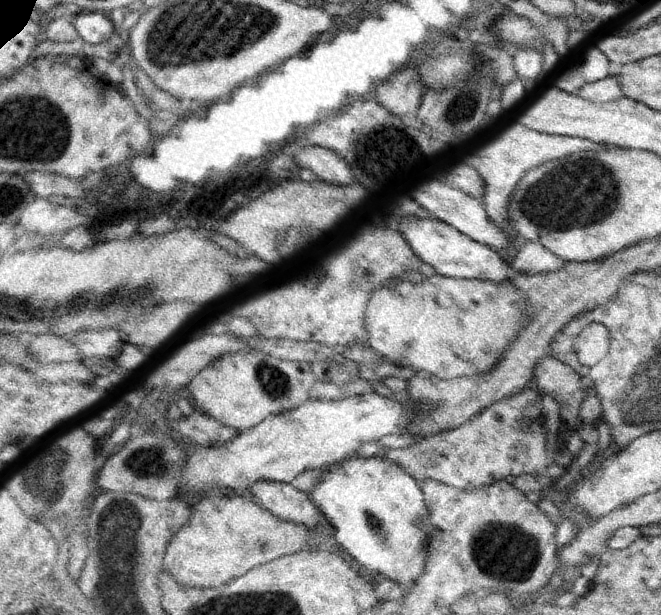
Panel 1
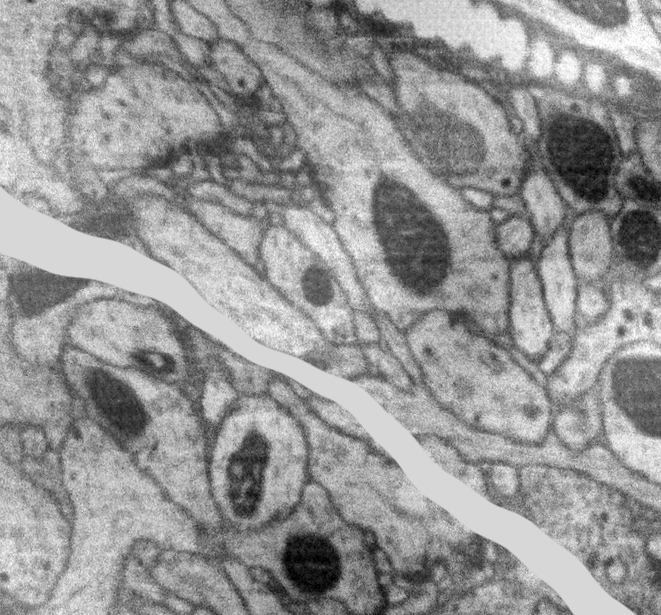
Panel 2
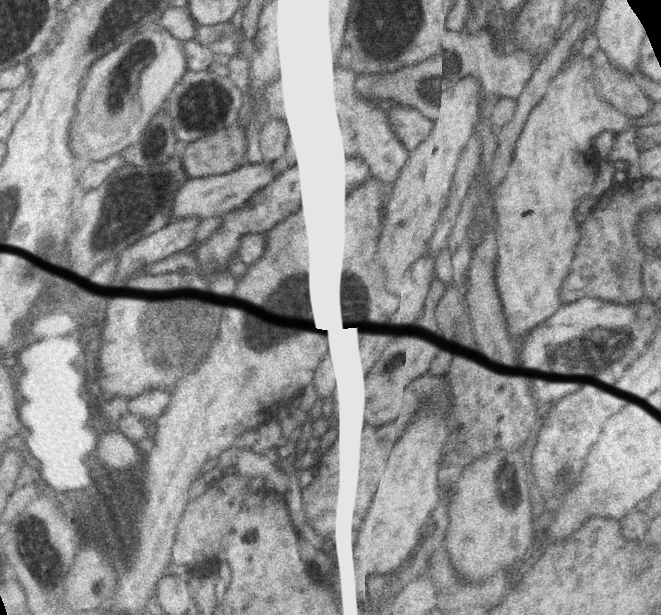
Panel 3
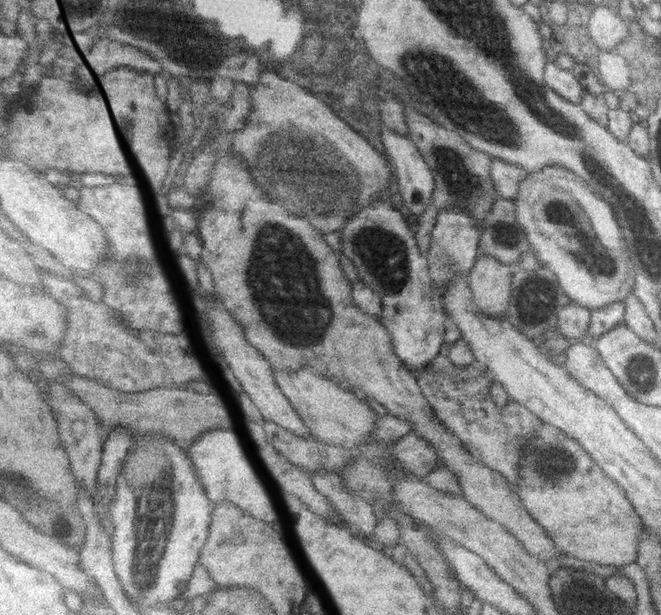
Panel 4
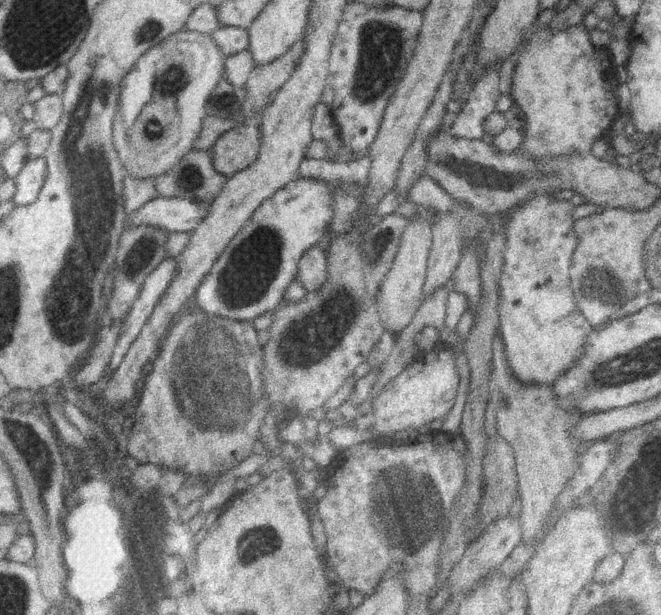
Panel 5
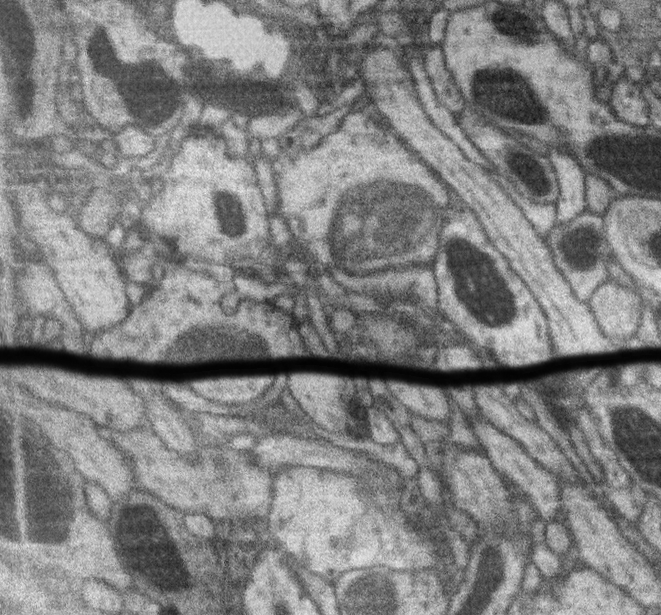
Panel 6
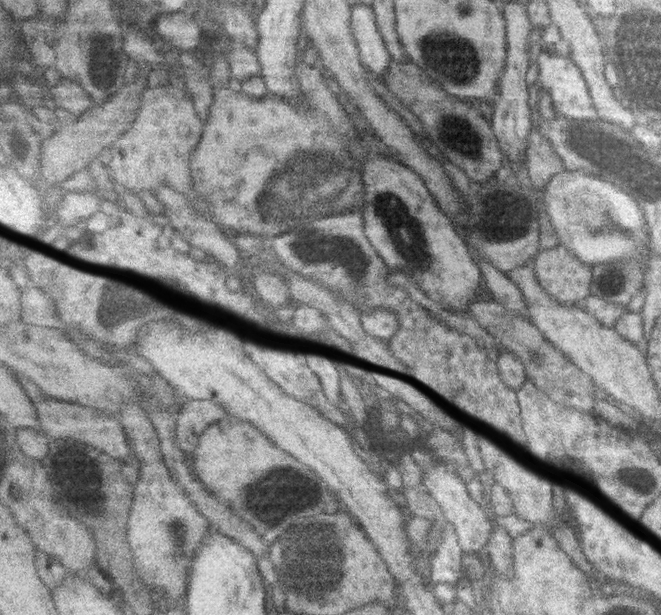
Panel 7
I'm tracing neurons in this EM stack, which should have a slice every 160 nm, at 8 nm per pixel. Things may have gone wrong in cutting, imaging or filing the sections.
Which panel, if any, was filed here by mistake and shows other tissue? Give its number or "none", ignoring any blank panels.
none

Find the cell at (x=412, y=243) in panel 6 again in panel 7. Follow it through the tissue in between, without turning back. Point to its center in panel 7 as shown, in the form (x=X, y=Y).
(x=264, y=166)

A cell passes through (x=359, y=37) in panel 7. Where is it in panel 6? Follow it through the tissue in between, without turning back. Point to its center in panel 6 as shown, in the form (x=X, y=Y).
(x=443, y=118)

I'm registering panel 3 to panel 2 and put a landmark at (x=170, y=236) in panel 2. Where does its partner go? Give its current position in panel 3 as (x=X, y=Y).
(x=399, y=501)

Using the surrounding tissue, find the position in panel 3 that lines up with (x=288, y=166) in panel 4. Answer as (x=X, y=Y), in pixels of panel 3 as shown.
(x=182, y=349)

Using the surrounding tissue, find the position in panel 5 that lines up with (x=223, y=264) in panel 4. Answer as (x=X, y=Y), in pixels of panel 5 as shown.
(x=323, y=393)

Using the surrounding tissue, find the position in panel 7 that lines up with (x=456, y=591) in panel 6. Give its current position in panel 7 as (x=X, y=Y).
(x=392, y=541)

